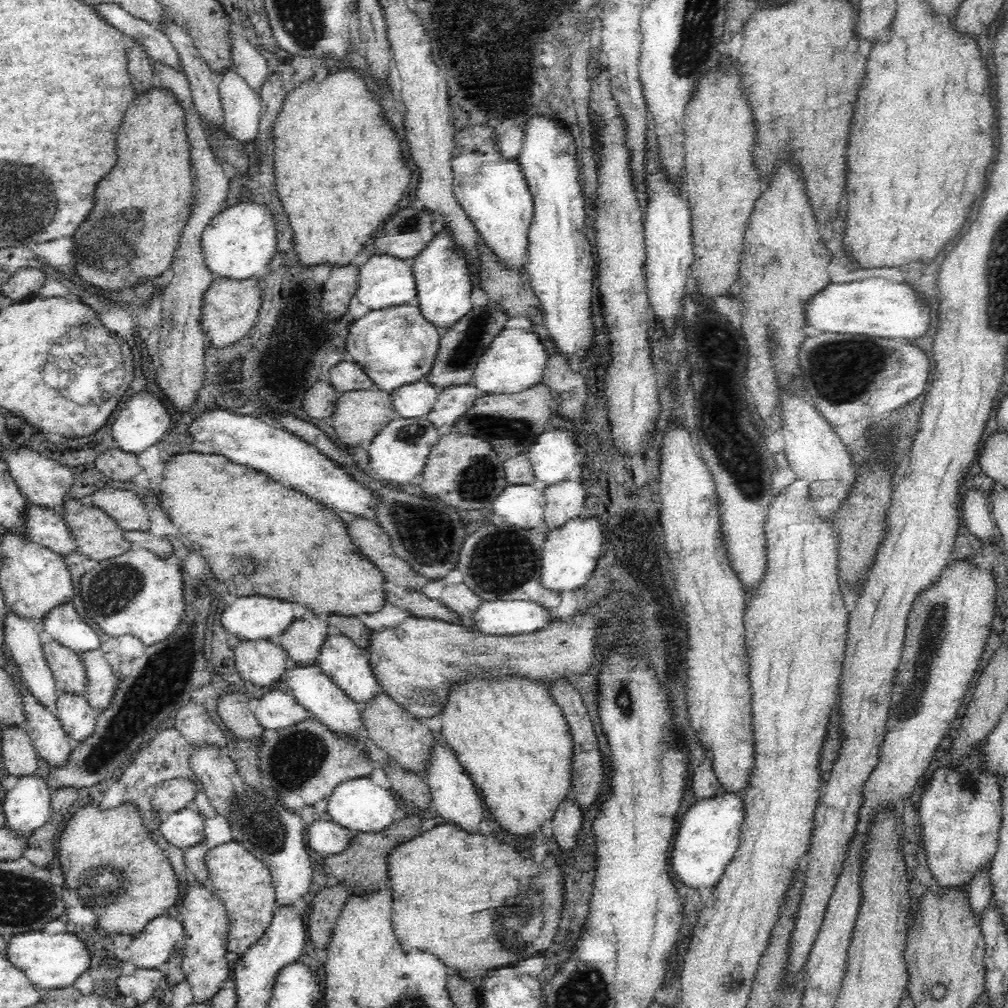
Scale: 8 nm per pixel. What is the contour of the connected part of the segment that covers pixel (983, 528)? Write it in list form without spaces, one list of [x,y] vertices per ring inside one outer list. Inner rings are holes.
[[[980,490],[964,493],[960,507],[962,521],[974,539],[978,538],[984,543],[995,540],[998,530],[994,527],[992,515],[988,511],[984,494]]]

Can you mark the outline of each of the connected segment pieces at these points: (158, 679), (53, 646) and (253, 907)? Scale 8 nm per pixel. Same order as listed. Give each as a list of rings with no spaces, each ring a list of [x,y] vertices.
[[[183,571],[183,593],[185,596],[186,612],[184,612],[184,620],[176,627],[176,630],[166,638],[157,642],[156,644],[147,646],[144,652],[131,662],[131,671],[129,675],[123,677],[119,676],[119,682],[112,697],[110,706],[98,715],[96,721],[96,728],[94,732],[86,737],[82,742],[79,742],[68,757],[67,765],[58,768],[52,768],[46,784],[51,790],[51,816],[50,819],[36,830],[27,840],[27,847],[40,848],[46,855],[46,860],[56,858],[55,844],[59,839],[58,830],[60,830],[60,823],[63,815],[68,812],[76,798],[78,798],[78,788],[91,787],[97,782],[108,778],[113,773],[118,771],[118,767],[136,754],[136,752],[145,744],[147,744],[154,737],[159,728],[154,728],[158,724],[168,724],[174,715],[174,712],[180,710],[181,706],[190,702],[190,696],[194,688],[206,687],[209,689],[211,681],[212,669],[206,665],[207,660],[202,654],[202,644],[204,644],[204,630],[206,630],[206,618],[210,614],[210,602],[212,602],[212,588],[208,584],[200,582],[199,578],[194,578],[190,573]]]
[[[56,641],[44,643],[43,653],[52,669],[58,692],[84,697],[87,674],[81,655]]]
[[[235,841],[209,849],[205,864],[212,880],[212,893],[224,903],[230,921],[228,953],[242,956],[262,938],[278,907],[271,873],[259,858]]]

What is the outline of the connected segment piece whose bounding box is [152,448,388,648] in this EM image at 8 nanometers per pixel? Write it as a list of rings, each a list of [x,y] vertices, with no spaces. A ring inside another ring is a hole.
[[[202,448],[190,452],[172,454],[172,456],[166,459],[166,470],[163,471],[162,478],[160,478],[159,482],[152,484],[152,491],[157,495],[160,507],[168,512],[172,524],[178,526],[180,537],[185,540],[191,550],[198,552],[209,563],[213,578],[226,584],[231,593],[231,597],[267,594],[272,598],[279,598],[280,600],[303,602],[308,610],[316,613],[316,615],[320,613],[329,615],[327,623],[330,625],[331,629],[348,635],[348,638],[351,638],[352,642],[355,642],[362,648],[368,647],[370,630],[360,622],[358,615],[362,615],[363,613],[378,613],[382,610],[385,605],[384,592],[388,585],[384,582],[382,571],[376,567],[368,557],[360,553],[356,545],[352,544],[348,533],[346,533],[344,521],[332,511],[332,508],[325,506],[323,503],[319,503],[317,500],[311,499],[304,493],[290,489],[278,483],[276,480],[270,479],[266,474],[260,473],[258,470],[235,464],[225,456],[208,452]],[[248,562],[258,562],[258,564],[260,564],[258,570],[256,570],[256,572],[254,572],[254,570],[248,570],[248,568],[252,568],[252,566],[246,566]]]

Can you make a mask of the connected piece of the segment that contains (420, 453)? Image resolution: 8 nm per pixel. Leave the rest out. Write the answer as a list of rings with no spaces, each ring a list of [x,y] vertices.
[[[427,415],[418,418],[392,418],[371,440],[368,452],[372,477],[393,486],[413,484],[416,476],[422,476],[432,446],[439,438],[437,426],[430,422]]]

